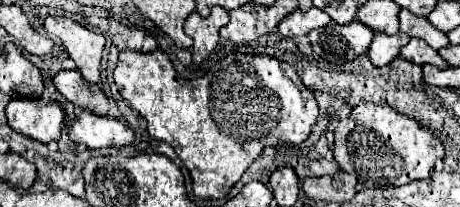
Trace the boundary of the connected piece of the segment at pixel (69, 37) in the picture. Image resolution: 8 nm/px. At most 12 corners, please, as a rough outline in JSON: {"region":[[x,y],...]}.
{"region":[[69,18],[43,26],[63,42],[83,78],[97,84],[105,36]]}

